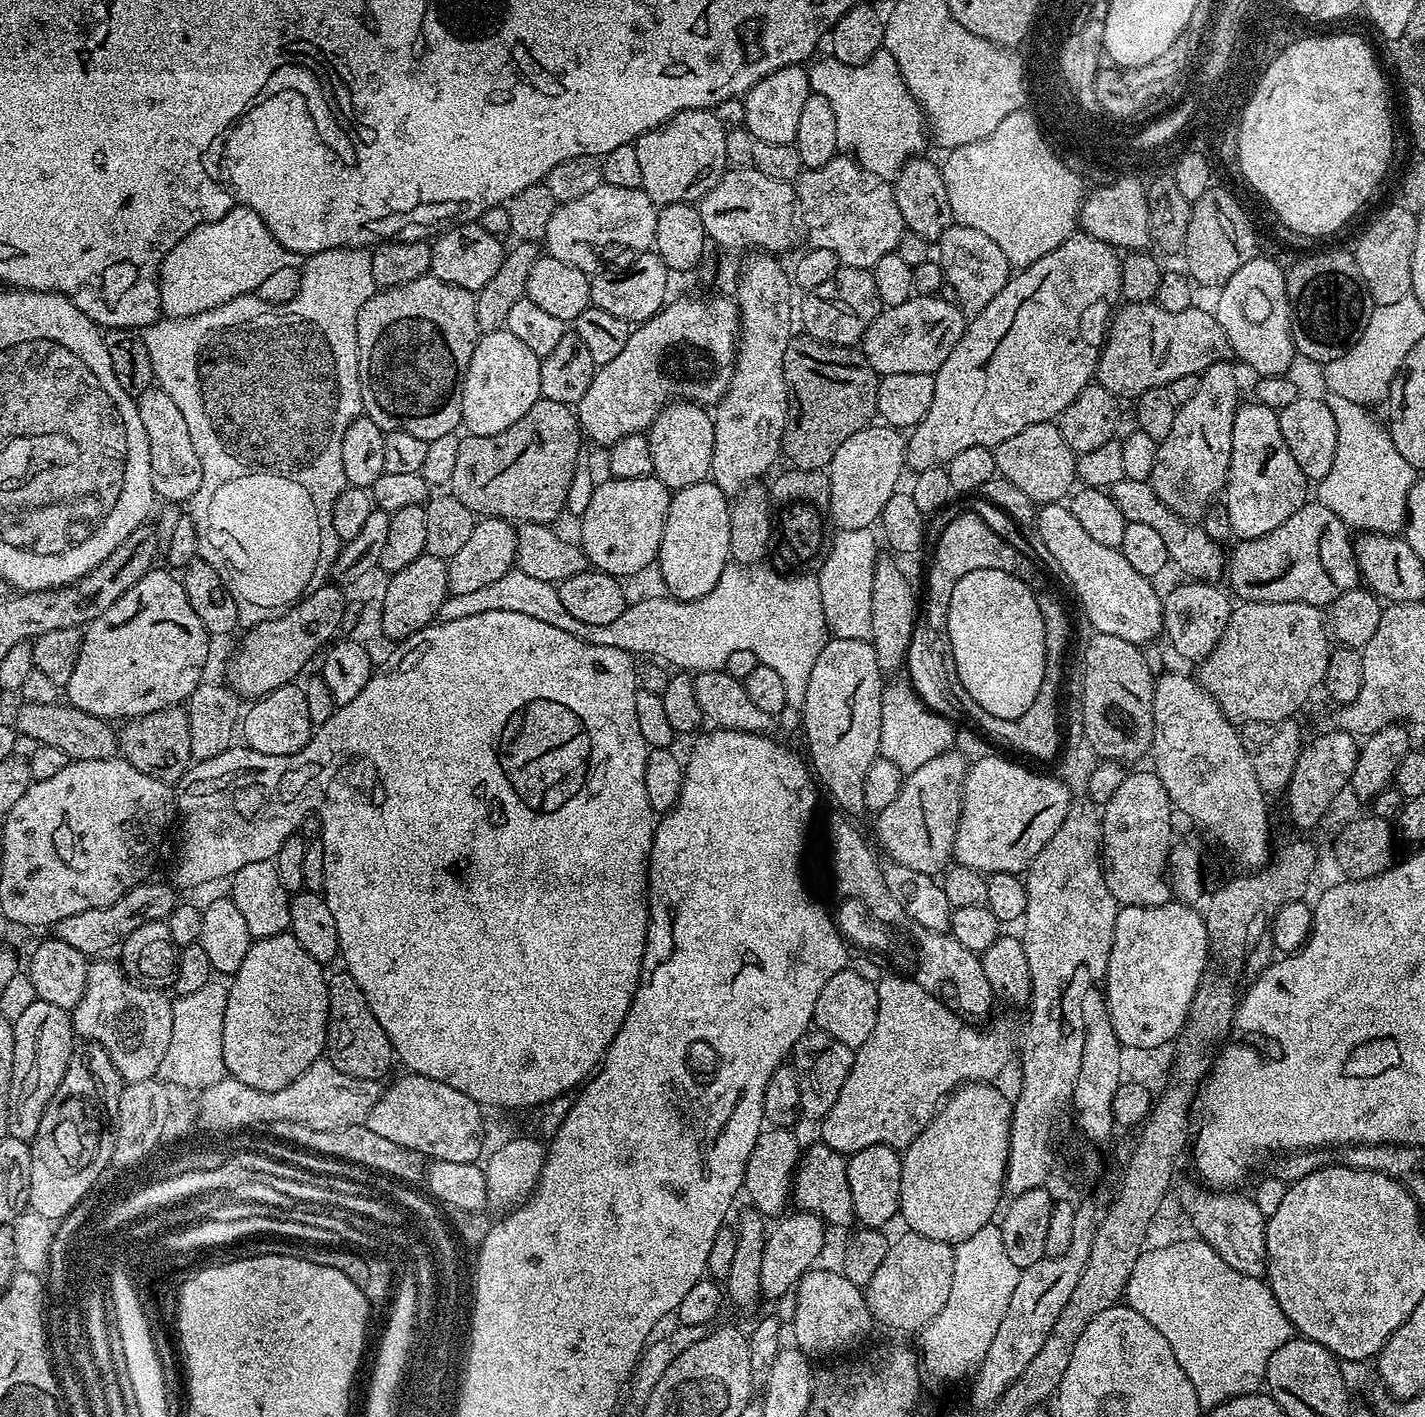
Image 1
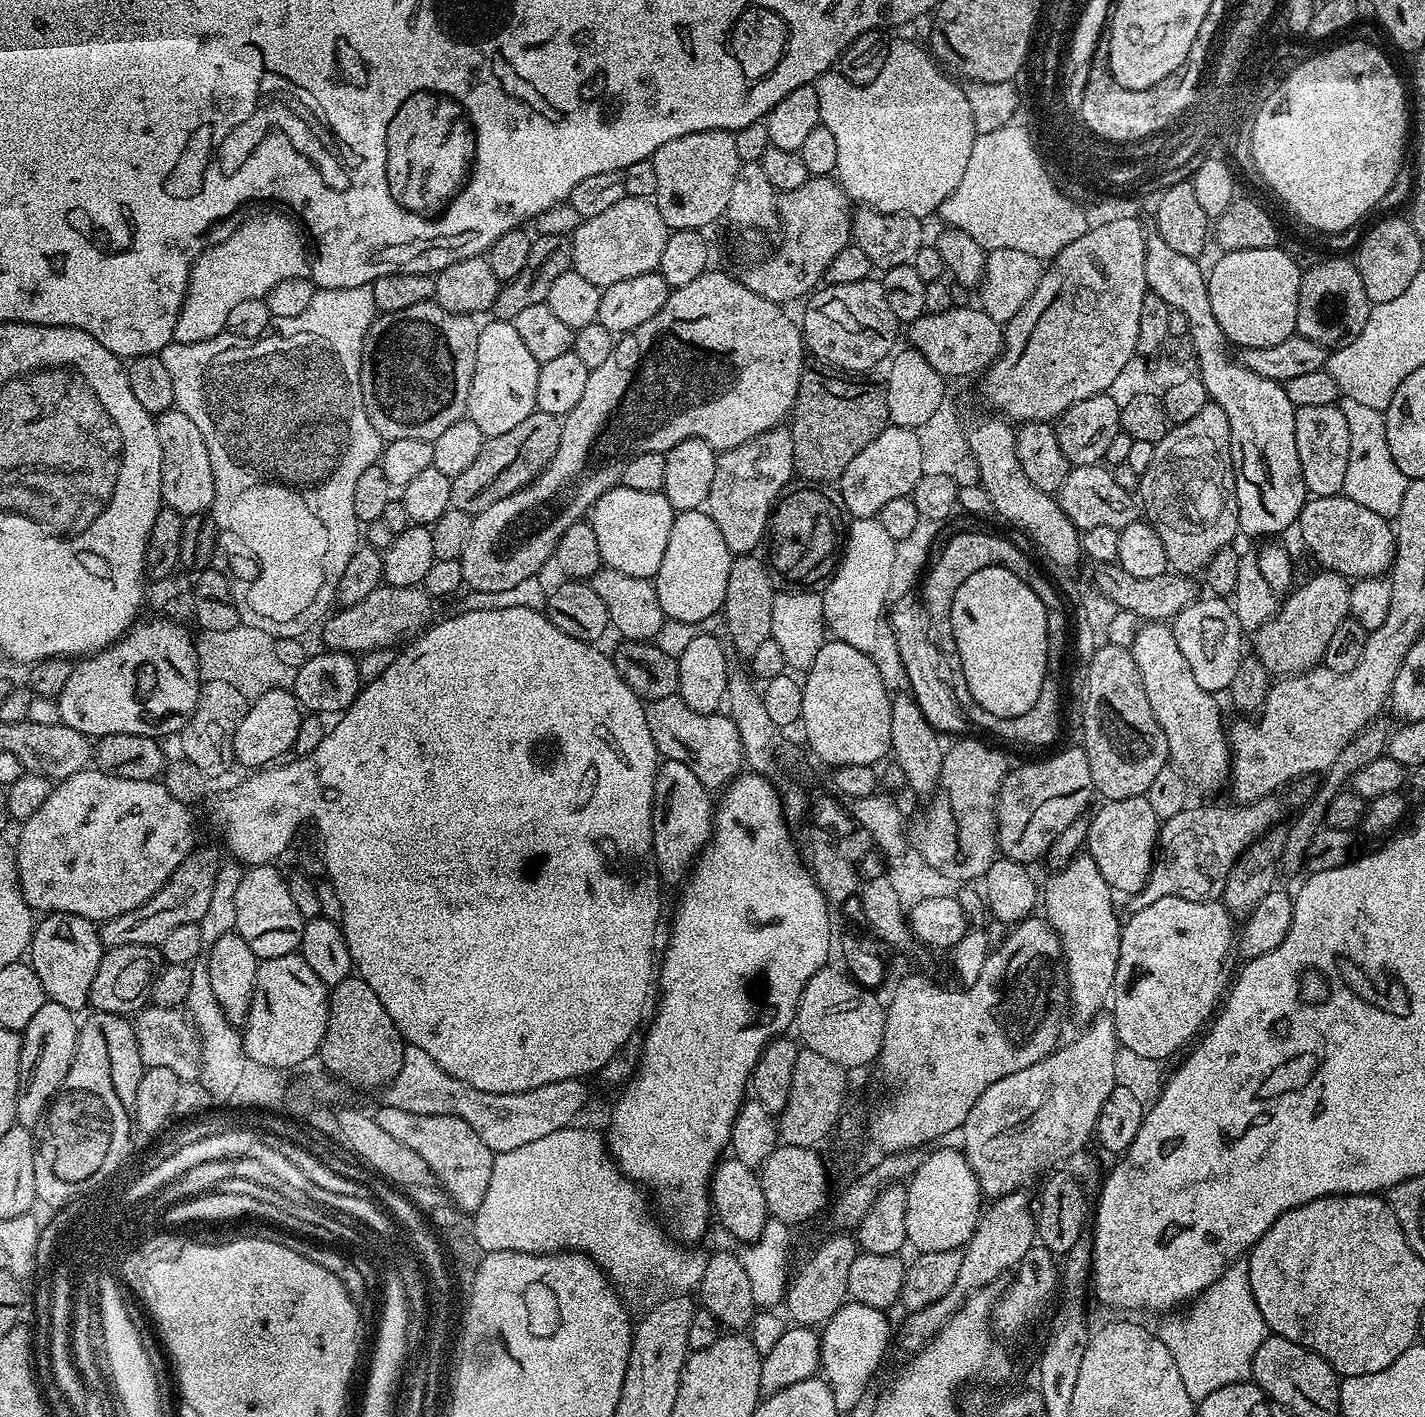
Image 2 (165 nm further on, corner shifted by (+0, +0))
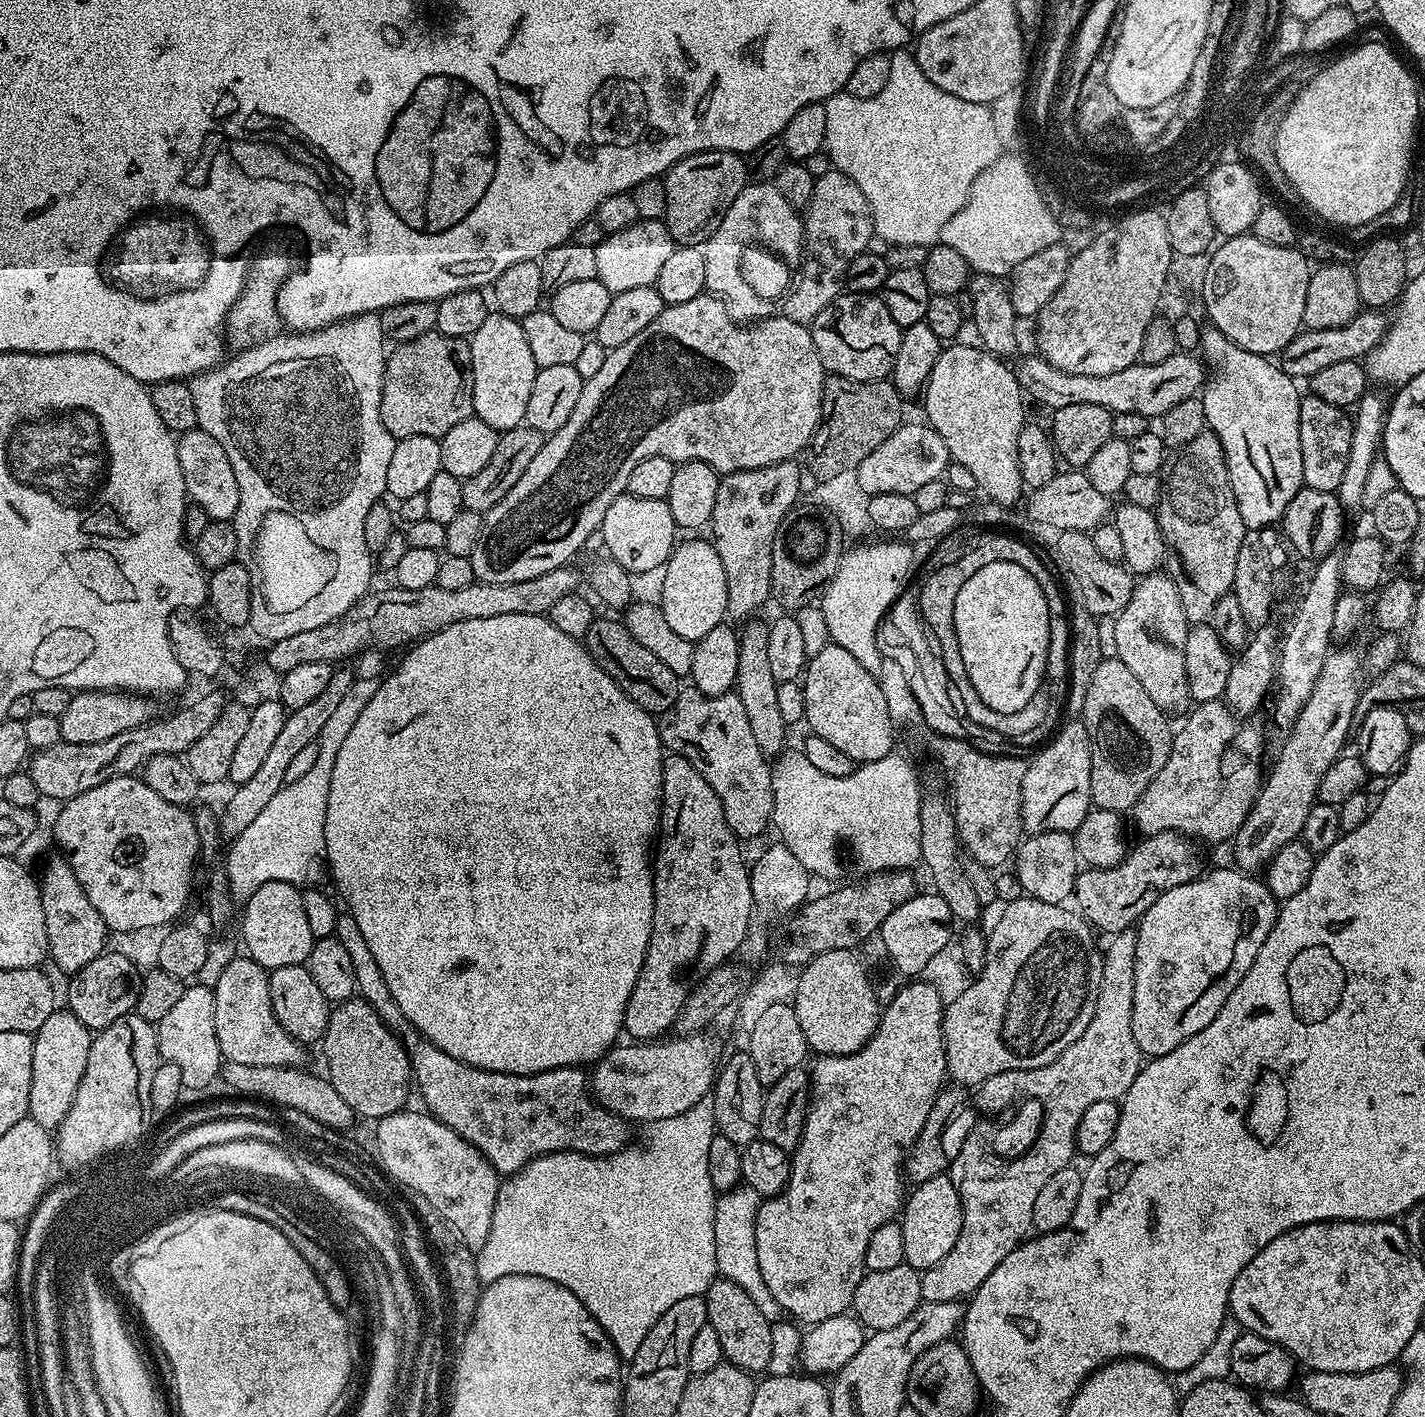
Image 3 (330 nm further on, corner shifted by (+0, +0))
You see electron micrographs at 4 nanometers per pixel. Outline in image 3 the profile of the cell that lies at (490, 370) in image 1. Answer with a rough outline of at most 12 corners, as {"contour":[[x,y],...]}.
{"contour":[[514,316],[470,337],[472,411],[498,433],[524,424],[538,371]]}

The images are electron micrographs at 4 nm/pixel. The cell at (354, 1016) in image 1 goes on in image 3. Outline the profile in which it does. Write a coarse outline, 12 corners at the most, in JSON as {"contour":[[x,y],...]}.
{"contour":[[359,998],[328,1013],[326,1078],[357,1117],[407,1105],[403,1039]]}

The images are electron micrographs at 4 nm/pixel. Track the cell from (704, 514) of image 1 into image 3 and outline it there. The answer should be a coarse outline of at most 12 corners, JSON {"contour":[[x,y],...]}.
{"contour":[[681,539],[662,569],[666,623],[693,642],[725,623],[715,543]]}

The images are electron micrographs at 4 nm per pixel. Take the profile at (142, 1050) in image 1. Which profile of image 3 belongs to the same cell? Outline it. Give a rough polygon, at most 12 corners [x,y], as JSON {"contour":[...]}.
{"contour":[[199,982],[155,1025],[184,1088],[222,1072],[214,994]]}

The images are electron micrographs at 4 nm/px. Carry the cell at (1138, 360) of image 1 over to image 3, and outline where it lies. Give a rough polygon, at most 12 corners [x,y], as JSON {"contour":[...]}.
{"contour":[[1362,310],[1346,326],[1301,330],[1279,353],[1286,375],[1309,378],[1363,361],[1389,317]]}

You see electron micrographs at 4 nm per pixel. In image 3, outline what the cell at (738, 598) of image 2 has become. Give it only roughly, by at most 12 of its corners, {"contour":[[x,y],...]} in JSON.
{"contour":[[768,624],[739,633],[735,693],[766,758],[785,751]]}

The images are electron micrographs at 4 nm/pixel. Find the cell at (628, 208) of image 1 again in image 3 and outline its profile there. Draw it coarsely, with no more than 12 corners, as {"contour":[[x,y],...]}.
{"contour":[[637,219],[595,247],[613,294],[655,285],[677,246],[663,220]]}

